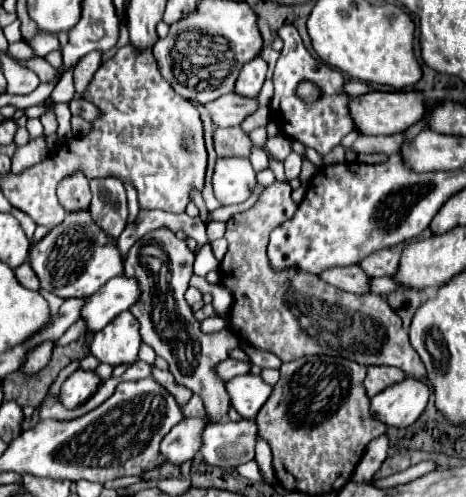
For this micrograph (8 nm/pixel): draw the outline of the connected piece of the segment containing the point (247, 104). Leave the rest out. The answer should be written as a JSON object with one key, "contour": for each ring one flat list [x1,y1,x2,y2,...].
{"contour":[[226,94,218,100,212,100,206,104,206,110,210,112,210,118,216,126,228,128,228,126,238,126,248,114,258,110,258,100,256,98,244,98,238,94]]}

